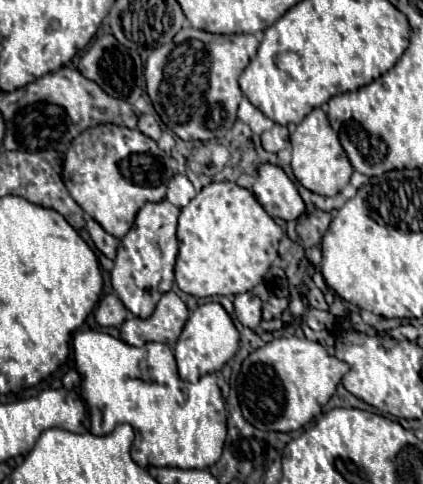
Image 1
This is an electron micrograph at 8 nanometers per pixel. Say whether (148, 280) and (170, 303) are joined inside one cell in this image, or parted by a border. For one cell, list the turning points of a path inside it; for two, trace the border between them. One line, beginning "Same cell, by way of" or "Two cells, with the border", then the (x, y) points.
Two cells, with the border (130, 315), (142, 319), (149, 318), (155, 311), (157, 304), (161, 301), (161, 298), (167, 292), (172, 291)

